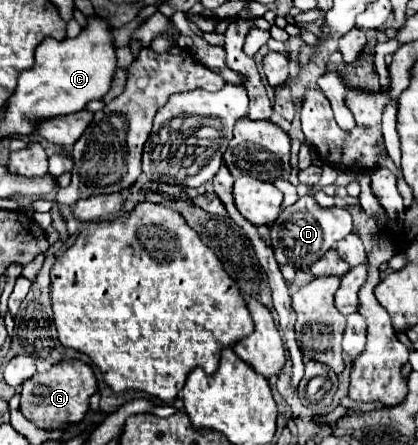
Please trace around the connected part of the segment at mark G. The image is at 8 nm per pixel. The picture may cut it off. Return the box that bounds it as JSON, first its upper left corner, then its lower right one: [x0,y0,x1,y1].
[20,359,96,429]

